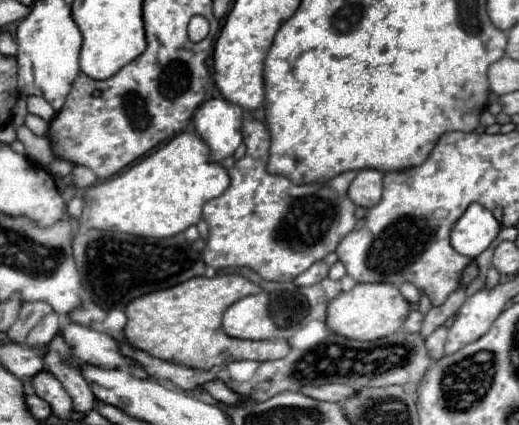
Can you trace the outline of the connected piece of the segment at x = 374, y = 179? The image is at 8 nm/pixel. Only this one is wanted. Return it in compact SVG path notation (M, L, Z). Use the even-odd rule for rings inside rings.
M373 168L359 170L359 174L349 186L349 198L363 208L371 208L373 204L377 204L381 200L381 192L383 192L383 172Z

